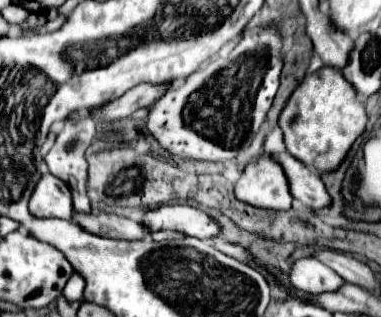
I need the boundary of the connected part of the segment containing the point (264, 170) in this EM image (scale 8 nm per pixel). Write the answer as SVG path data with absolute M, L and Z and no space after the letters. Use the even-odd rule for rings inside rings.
M261 154L255 164L245 166L235 184L235 196L251 206L271 210L287 210L293 202L283 166L271 154Z

